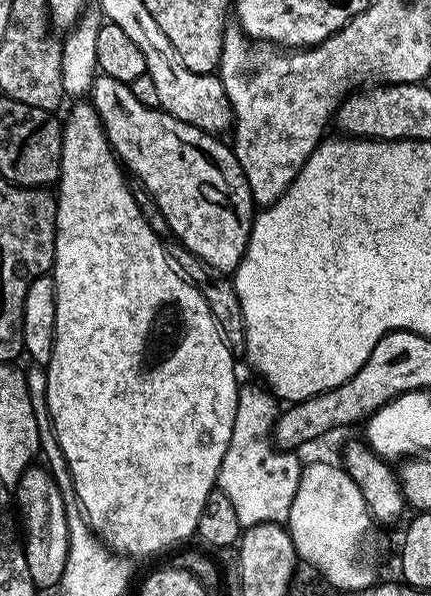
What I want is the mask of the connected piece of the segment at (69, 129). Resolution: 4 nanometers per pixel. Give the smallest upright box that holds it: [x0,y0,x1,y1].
[46,101,239,557]

